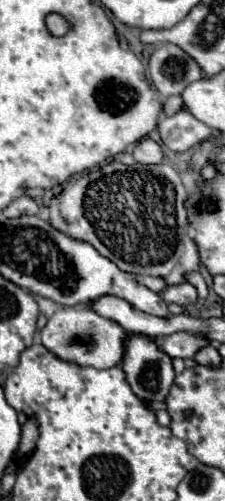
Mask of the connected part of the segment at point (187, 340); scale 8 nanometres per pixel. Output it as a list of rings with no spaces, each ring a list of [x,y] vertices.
[[[170,334],[160,348],[170,358],[194,358],[196,350],[208,346],[208,338],[196,338],[196,334]]]

